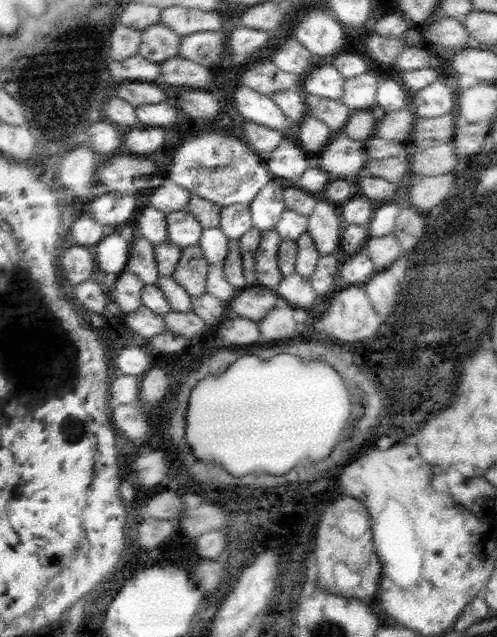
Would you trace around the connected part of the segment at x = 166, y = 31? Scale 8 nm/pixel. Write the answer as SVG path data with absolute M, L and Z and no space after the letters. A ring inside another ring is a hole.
M163 24L146 27L141 34L138 54L155 63L163 63L175 57L179 51L181 36Z

